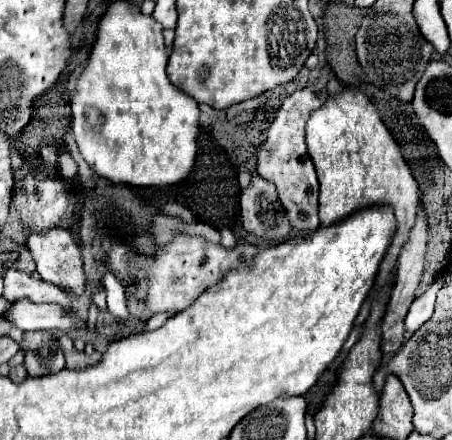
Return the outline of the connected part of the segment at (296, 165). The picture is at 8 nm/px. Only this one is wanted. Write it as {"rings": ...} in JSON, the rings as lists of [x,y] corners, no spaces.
{"rings":[[[326,63],[322,67],[316,83],[312,83],[300,91],[294,91],[290,97],[284,99],[276,119],[268,127],[266,141],[258,151],[256,171],[260,177],[264,177],[266,181],[276,185],[278,199],[282,201],[286,215],[290,217],[290,223],[294,229],[314,231],[320,227],[320,221],[318,221],[318,179],[316,179],[316,169],[308,157],[304,135],[306,135],[306,121],[308,121],[310,113],[320,109],[328,99],[326,85],[328,85],[330,75],[332,75],[332,69]]]}

